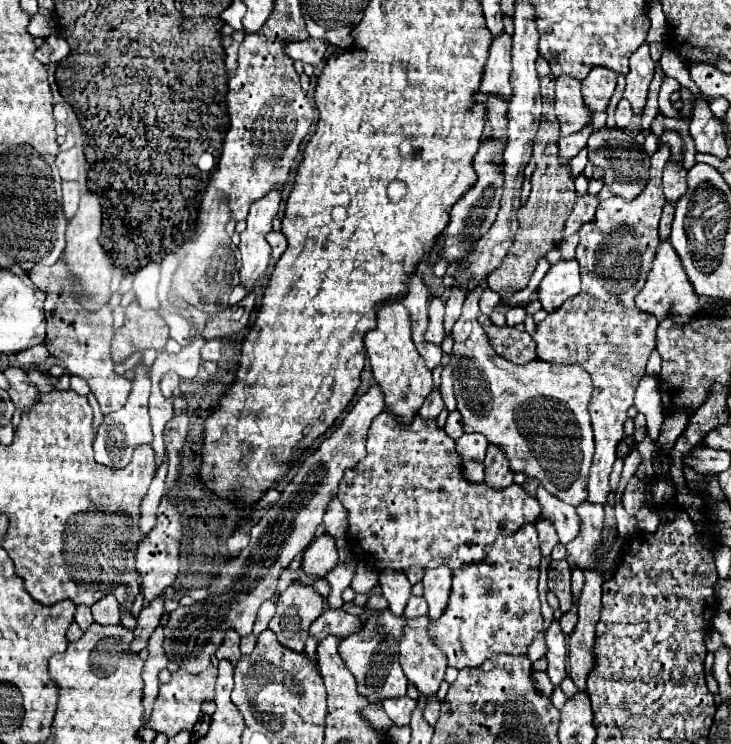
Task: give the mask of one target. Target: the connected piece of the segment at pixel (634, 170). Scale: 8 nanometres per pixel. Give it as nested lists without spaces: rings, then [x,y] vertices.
[[[601,128],[601,130],[593,132],[589,142],[587,142],[587,150],[589,150],[588,158],[593,165],[602,167],[603,172],[605,172],[603,182],[615,192],[615,196],[619,196],[623,200],[633,200],[647,186],[647,180],[649,180],[649,156],[645,154],[645,150],[641,150],[641,146],[625,148],[619,134],[617,134],[617,130]]]

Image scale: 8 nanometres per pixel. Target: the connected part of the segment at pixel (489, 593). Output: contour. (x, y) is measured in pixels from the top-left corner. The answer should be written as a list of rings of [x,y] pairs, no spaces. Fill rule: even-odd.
[[[535,524],[521,526],[513,536],[499,538],[493,546],[487,546],[485,560],[463,566],[463,570],[453,572],[453,588],[449,596],[449,604],[443,616],[437,622],[429,624],[429,634],[439,650],[447,654],[447,664],[463,670],[481,666],[491,654],[525,654],[531,640],[543,630],[543,616],[539,606],[537,594],[537,580],[539,580],[539,540]]]

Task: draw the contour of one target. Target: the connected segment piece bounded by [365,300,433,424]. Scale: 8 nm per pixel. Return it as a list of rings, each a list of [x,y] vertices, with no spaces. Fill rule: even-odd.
[[[401,300],[387,302],[379,308],[377,328],[365,334],[365,350],[371,362],[373,378],[385,396],[385,410],[395,414],[395,418],[403,424],[411,422],[423,406],[427,394],[433,390],[433,378],[411,340],[411,318]]]

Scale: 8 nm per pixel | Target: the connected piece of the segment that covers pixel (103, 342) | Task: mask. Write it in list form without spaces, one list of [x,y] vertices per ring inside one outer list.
[[[59,260],[55,266],[41,268],[41,272],[31,270],[29,278],[31,282],[47,294],[45,300],[45,318],[47,318],[47,350],[51,356],[63,360],[65,370],[73,376],[79,376],[87,380],[91,394],[97,398],[101,412],[107,416],[115,410],[119,410],[129,392],[131,392],[131,382],[125,380],[123,376],[115,374],[115,364],[111,360],[109,344],[113,338],[113,316],[107,306],[103,306],[97,314],[85,312],[83,306],[75,300],[71,300],[71,280],[67,278],[67,264]]]

